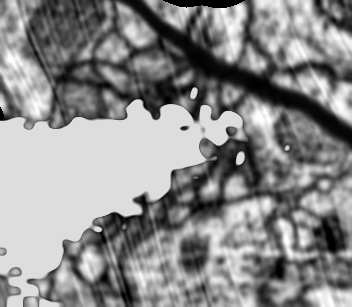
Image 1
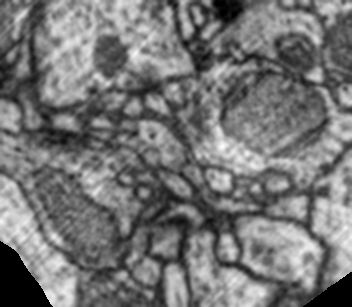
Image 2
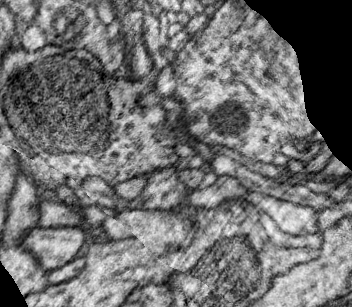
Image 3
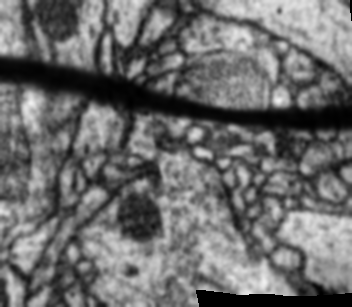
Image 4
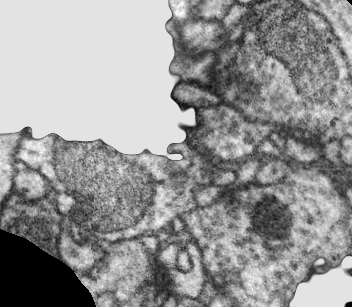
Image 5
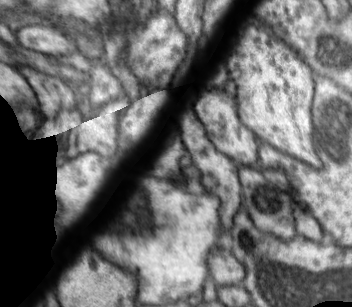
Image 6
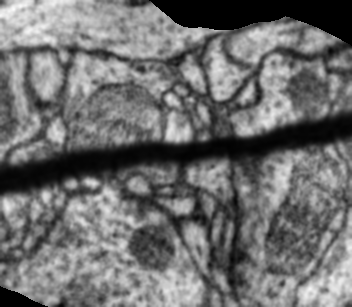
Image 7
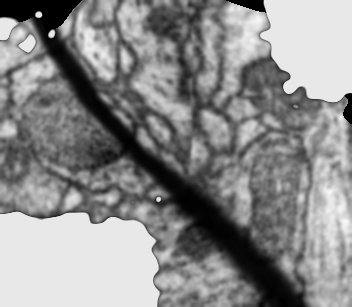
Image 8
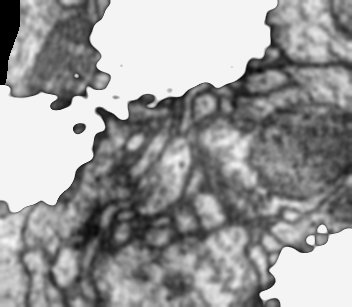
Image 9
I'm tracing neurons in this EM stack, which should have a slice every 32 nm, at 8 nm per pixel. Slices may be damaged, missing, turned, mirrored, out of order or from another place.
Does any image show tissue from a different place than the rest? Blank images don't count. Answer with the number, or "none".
6

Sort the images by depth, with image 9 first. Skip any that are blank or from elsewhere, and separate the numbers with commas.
9, 1, 2, 5, 8, 7, 4, 3

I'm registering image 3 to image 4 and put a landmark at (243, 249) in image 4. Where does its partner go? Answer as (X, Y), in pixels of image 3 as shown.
(227, 4)

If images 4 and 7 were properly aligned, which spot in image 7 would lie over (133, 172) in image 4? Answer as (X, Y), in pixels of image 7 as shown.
(164, 205)

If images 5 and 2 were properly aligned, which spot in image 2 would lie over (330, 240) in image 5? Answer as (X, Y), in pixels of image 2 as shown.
(62, 24)

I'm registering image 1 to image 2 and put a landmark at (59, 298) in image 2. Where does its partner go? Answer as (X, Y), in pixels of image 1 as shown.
(19, 70)

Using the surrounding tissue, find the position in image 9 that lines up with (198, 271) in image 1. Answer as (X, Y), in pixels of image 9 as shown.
(185, 303)

